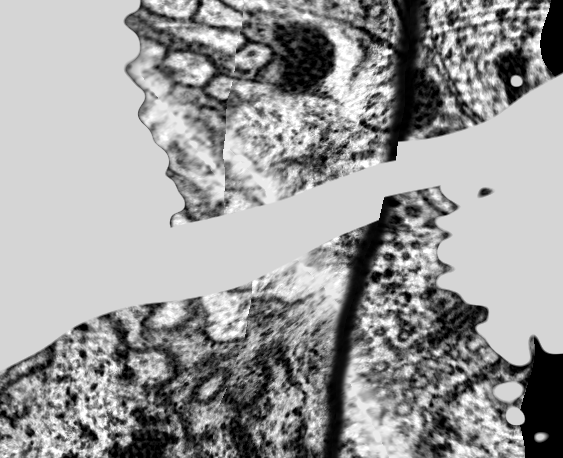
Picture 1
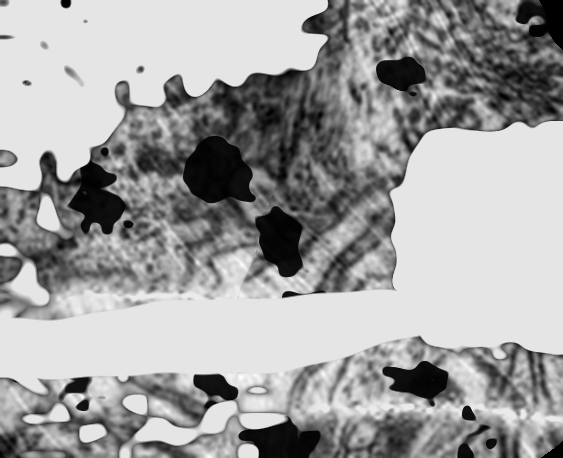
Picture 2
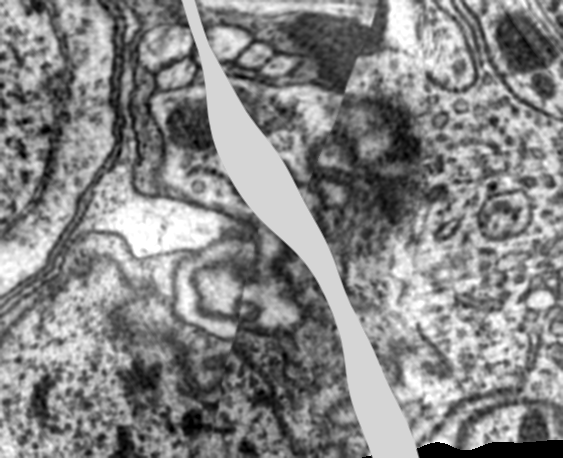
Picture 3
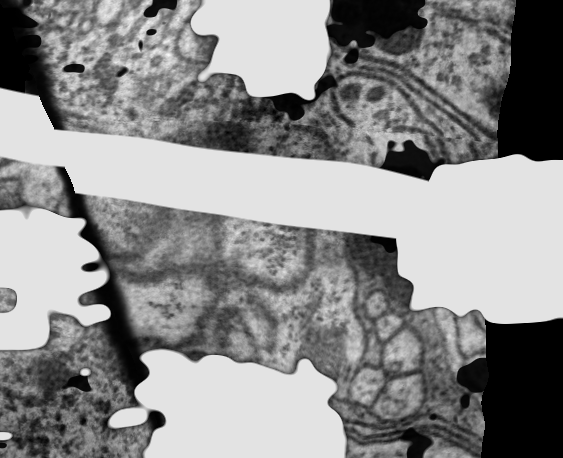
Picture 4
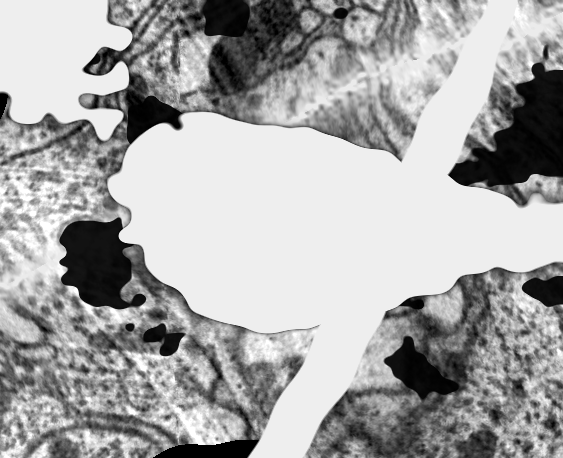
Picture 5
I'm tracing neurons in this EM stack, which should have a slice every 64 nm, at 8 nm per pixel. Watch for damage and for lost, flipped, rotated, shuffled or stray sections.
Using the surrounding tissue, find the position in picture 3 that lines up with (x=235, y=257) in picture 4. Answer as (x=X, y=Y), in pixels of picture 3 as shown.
(x=342, y=159)

